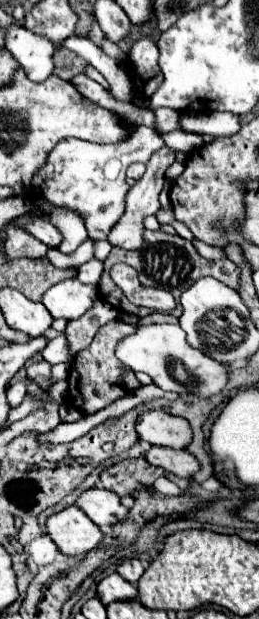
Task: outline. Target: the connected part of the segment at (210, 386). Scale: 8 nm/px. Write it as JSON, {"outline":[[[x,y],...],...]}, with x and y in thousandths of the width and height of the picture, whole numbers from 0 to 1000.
{"outline":[[[564,525],[533,528],[517,541],[471,548],[448,561],[448,577],[517,603],[548,599],[587,609],[595,622],[633,632],[734,635],[780,645],[842,638],[880,619],[880,593],[795,577],[780,567],[726,557],[695,525]]]}

